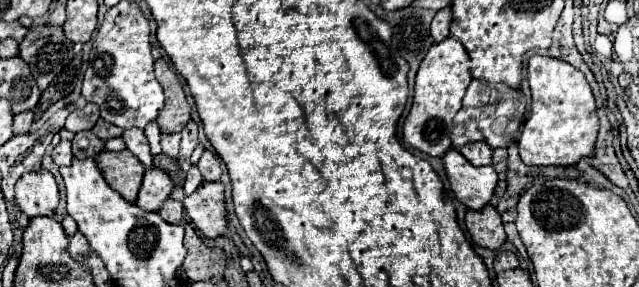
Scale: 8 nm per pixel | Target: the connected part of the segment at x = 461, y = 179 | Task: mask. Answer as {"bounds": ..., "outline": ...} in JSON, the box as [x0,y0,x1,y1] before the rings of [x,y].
{"bounds":[442,148,498,210],"outline":[[[450,148],[442,156],[442,162],[452,192],[466,208],[480,210],[490,202],[494,186],[498,182],[498,176],[492,166],[472,166],[454,148]]]}

